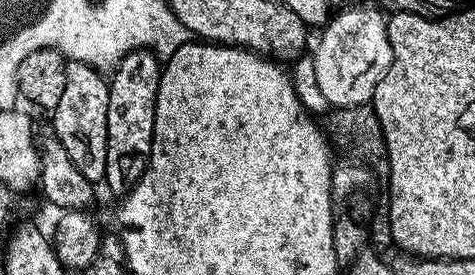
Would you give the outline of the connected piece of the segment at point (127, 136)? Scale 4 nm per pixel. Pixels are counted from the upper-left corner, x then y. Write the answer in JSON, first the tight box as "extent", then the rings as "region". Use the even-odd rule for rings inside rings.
{"extent":[103,49,162,195],"region":[[[136,49],[115,66],[108,78],[107,167],[103,185],[116,195],[130,193],[144,175],[149,162],[162,68],[156,53],[150,53],[148,49]]]}

